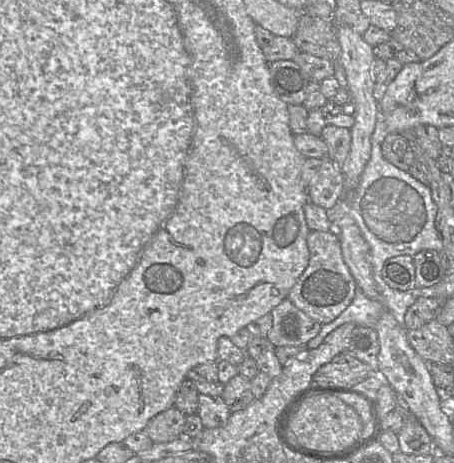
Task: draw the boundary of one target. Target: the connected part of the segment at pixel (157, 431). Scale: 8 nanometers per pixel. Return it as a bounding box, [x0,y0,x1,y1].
[142,407,186,443]

